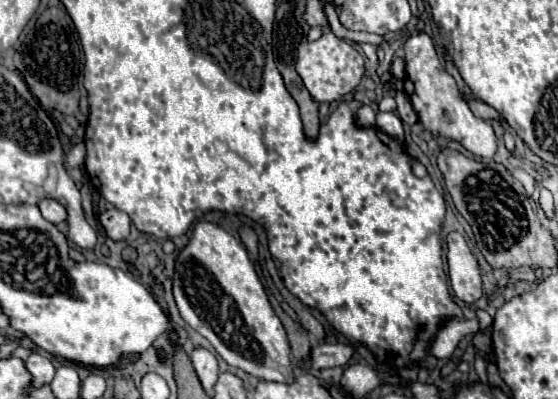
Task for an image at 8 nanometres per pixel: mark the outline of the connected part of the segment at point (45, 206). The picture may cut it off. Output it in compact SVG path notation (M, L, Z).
M43 199L43 201L39 201L39 209L41 209L43 217L49 219L51 223L55 223L55 225L67 221L67 209L65 209L61 203L53 201L53 199Z

